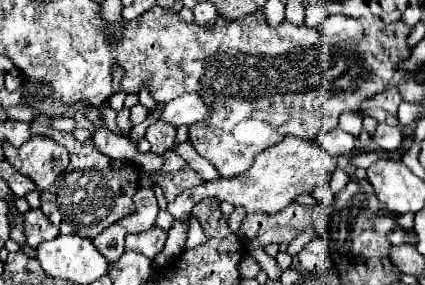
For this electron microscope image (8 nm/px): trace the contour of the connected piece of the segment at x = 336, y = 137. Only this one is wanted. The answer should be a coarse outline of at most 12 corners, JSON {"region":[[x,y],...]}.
{"region":[[340,127],[316,137],[328,155],[342,155],[352,137]]}

